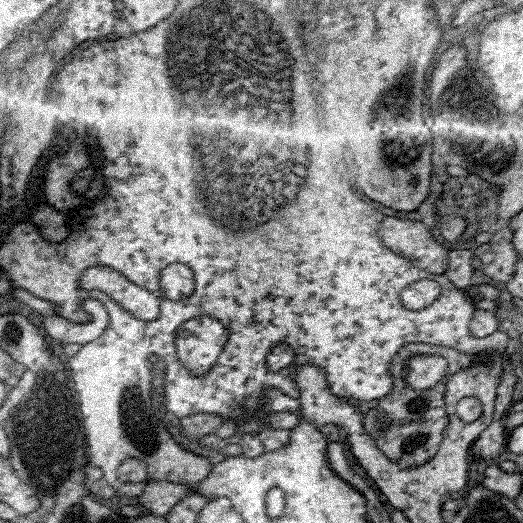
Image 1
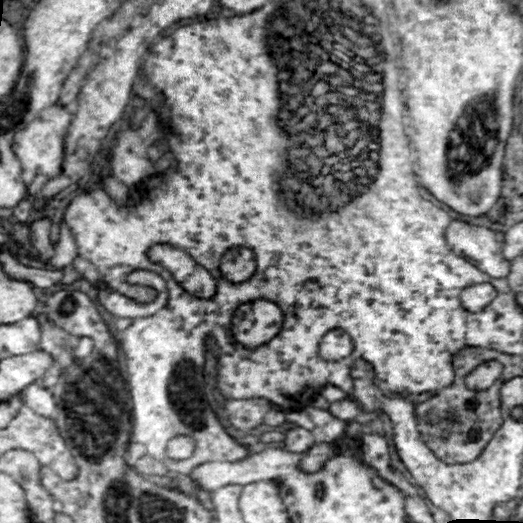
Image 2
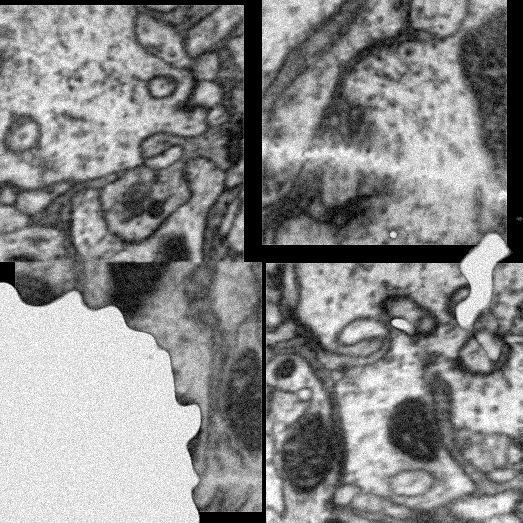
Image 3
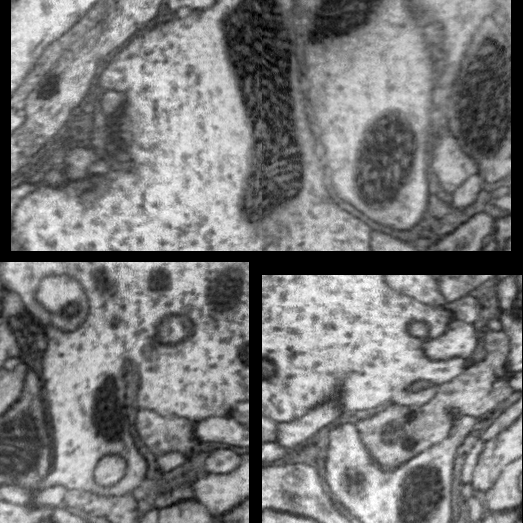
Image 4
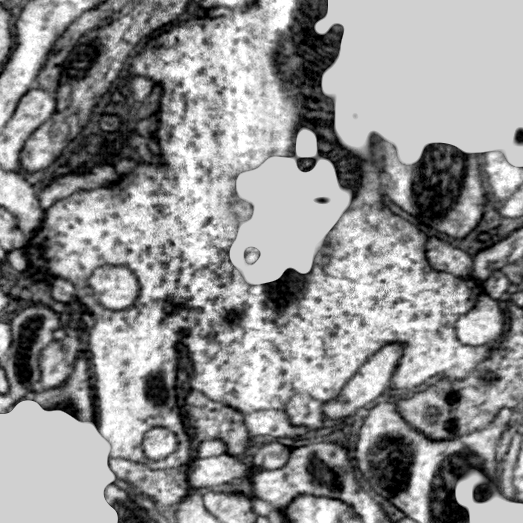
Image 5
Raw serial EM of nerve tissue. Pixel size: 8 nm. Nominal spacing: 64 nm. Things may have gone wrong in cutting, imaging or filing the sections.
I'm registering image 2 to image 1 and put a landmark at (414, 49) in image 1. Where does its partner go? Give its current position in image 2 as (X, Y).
(509, 52)

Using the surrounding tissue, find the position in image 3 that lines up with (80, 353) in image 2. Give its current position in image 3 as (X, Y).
(298, 404)

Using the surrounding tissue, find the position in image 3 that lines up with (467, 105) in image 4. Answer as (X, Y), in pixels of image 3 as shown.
(235, 400)

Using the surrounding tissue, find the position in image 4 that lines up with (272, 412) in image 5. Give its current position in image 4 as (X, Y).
(219, 421)

